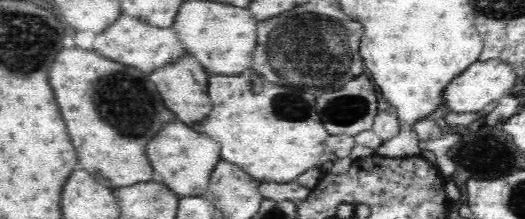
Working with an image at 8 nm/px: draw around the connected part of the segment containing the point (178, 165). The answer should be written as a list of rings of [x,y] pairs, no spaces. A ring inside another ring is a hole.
[[[181,121],[163,125],[163,129],[147,143],[147,157],[153,165],[154,180],[163,182],[179,198],[204,196],[212,170],[222,159],[217,141],[203,137]]]

